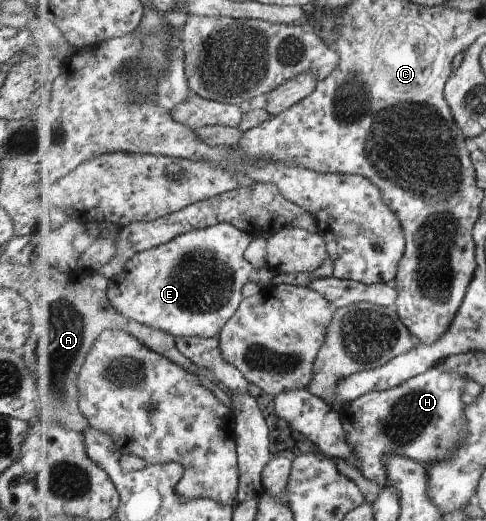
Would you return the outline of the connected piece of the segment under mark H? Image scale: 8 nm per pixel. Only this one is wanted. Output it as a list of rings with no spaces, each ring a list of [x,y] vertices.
[[[439,366],[397,387],[371,392],[350,401],[342,409],[341,418],[348,440],[362,461],[359,470],[363,475],[384,487],[389,484],[386,463],[391,454],[401,454],[427,466],[439,457],[442,460],[454,454],[469,431],[463,401],[468,383],[466,376]]]

